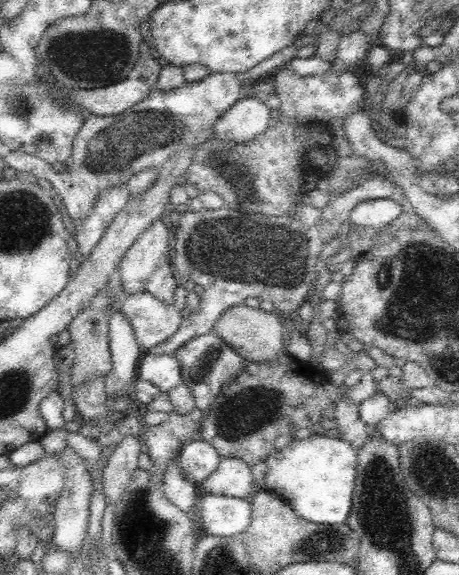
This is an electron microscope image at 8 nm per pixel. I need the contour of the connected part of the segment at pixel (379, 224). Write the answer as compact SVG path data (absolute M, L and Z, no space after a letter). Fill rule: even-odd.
M371 199L359 203L353 208L349 223L365 230L375 228L377 231L381 231L400 214L402 214L401 204L395 199Z

